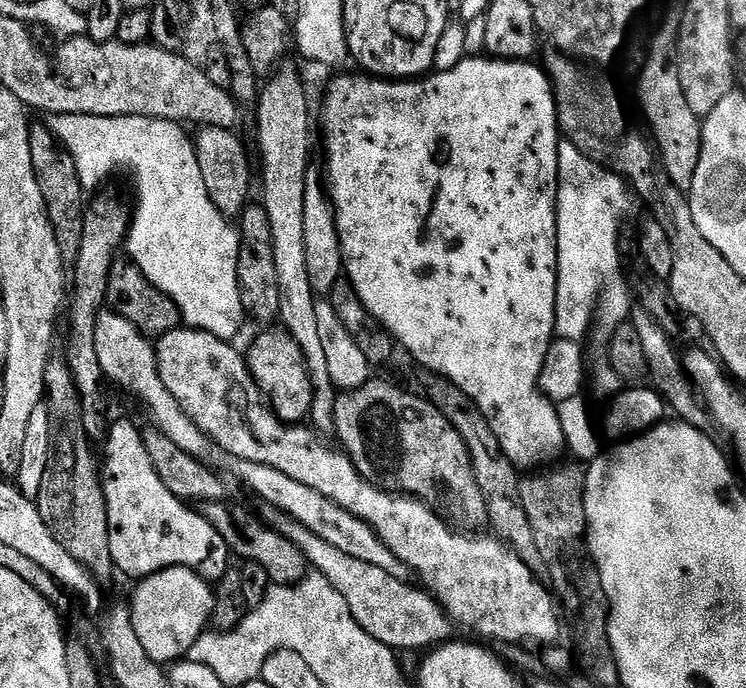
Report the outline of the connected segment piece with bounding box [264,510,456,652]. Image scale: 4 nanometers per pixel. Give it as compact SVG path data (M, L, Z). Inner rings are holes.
M270 510L266 514L264 516L265 521L271 525L272 529L298 546L302 550L304 557L307 558L309 565L315 571L321 572L327 578L327 581L338 590L342 598L345 599L347 606L350 607L351 616L355 621L372 638L377 638L378 642L382 642L387 648L398 652L402 652L402 650L416 650L418 648L426 650L432 645L438 646L442 643L447 643L455 637L453 636L454 630L456 631L455 623L449 619L443 608L436 603L431 593L428 593L425 589L419 587L416 587L416 589L411 585L412 583L394 578L393 575L386 574L378 566L371 565L370 562L359 561L358 558L353 558L350 554L343 553L342 550L336 546L331 546L330 542L319 538L308 527L290 518L283 512Z

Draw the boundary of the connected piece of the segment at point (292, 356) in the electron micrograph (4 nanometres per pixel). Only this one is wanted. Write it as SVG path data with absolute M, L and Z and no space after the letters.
M268 326L265 332L260 332L252 340L248 352L246 348L246 359L248 361L248 373L254 378L254 382L260 387L261 393L269 408L275 412L277 419L286 424L299 425L309 419L312 410L312 379L308 373L308 367L304 361L302 350L298 342L283 326Z

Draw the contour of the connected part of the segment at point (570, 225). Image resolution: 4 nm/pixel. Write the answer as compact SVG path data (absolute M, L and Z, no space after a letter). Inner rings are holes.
M561 139L558 146L558 190L556 191L556 249L558 250L558 262L556 263L556 330L555 335L565 340L579 340L588 336L592 344L603 345L607 337L611 336L612 329L625 323L630 316L630 289L626 283L626 273L620 267L620 233L622 225L616 217L616 208L612 204L624 204L630 196L630 188L623 176L610 168L604 167L597 160L592 160L578 146L574 146L569 140Z

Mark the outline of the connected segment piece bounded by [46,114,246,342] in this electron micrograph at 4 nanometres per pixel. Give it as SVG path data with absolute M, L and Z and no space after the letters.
M90 114L49 115L46 123L74 158L78 178L85 190L100 188L108 172L125 168L136 183L136 212L131 213L126 228L126 252L146 274L155 288L162 290L180 311L180 319L187 327L214 334L220 340L235 341L240 327L246 321L242 306L238 270L240 233L230 225L229 217L223 216L210 202L206 186L202 182L202 169L198 167L196 146L191 135L184 133L185 125L174 120L149 116L91 116Z

